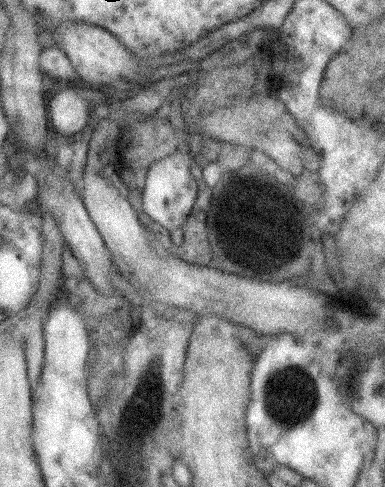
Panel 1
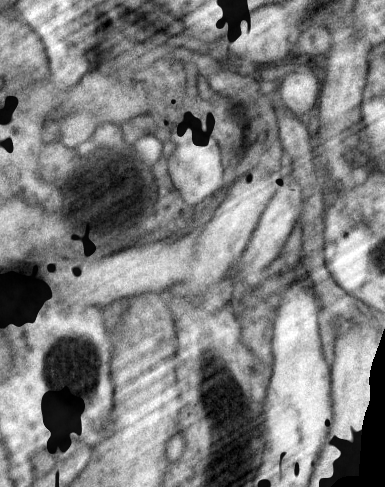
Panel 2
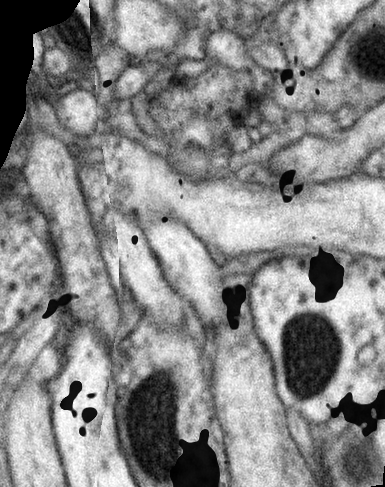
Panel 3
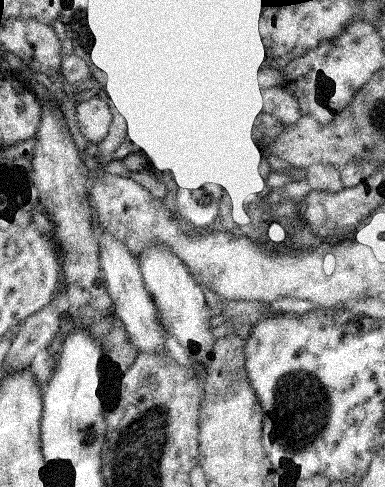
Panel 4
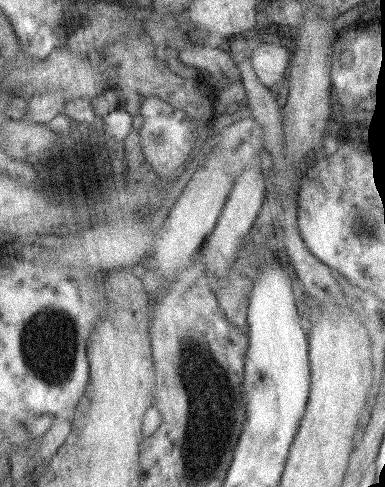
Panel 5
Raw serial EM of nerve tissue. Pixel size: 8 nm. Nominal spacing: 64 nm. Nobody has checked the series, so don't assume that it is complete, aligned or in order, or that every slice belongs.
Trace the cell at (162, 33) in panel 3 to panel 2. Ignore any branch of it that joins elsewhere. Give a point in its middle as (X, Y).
(266, 35)

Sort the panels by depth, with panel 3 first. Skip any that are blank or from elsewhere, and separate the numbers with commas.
3, 4, 5, 2, 1

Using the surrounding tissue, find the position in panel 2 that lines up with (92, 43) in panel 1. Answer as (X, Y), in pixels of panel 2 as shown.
(275, 19)

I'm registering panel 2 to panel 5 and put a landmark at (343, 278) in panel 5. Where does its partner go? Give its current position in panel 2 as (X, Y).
(368, 310)

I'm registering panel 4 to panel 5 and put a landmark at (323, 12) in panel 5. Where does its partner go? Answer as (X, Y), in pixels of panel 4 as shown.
(45, 64)

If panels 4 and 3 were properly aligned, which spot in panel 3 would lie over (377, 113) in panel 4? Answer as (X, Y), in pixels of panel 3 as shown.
(363, 53)

